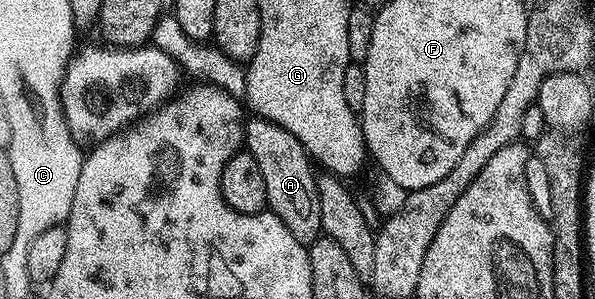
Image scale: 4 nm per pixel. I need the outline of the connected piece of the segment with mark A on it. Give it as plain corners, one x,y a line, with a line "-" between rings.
253,116
244,126
244,145
246,152
254,155
254,159
258,162
258,168
262,170
262,179
266,179
267,208
278,219
282,219
286,231
290,231
290,235
294,235
298,243
306,247
311,245
317,237
321,236
322,215
318,215
318,199
320,198
320,192
316,186
318,173
312,158
308,156
308,151
302,147
302,143
298,143
298,139
294,139
294,135
290,135
290,131
286,131
278,123
258,116

